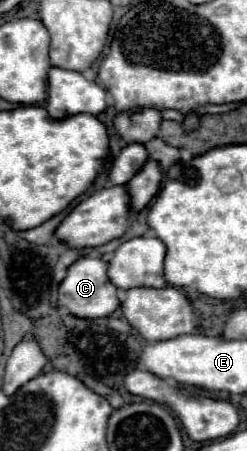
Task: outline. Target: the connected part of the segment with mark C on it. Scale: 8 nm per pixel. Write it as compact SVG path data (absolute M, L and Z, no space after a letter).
M95 257L77 259L67 269L67 275L59 285L59 305L67 307L71 315L83 317L83 319L109 317L119 307L119 299L117 299L117 287L111 285L107 277L107 263Z

